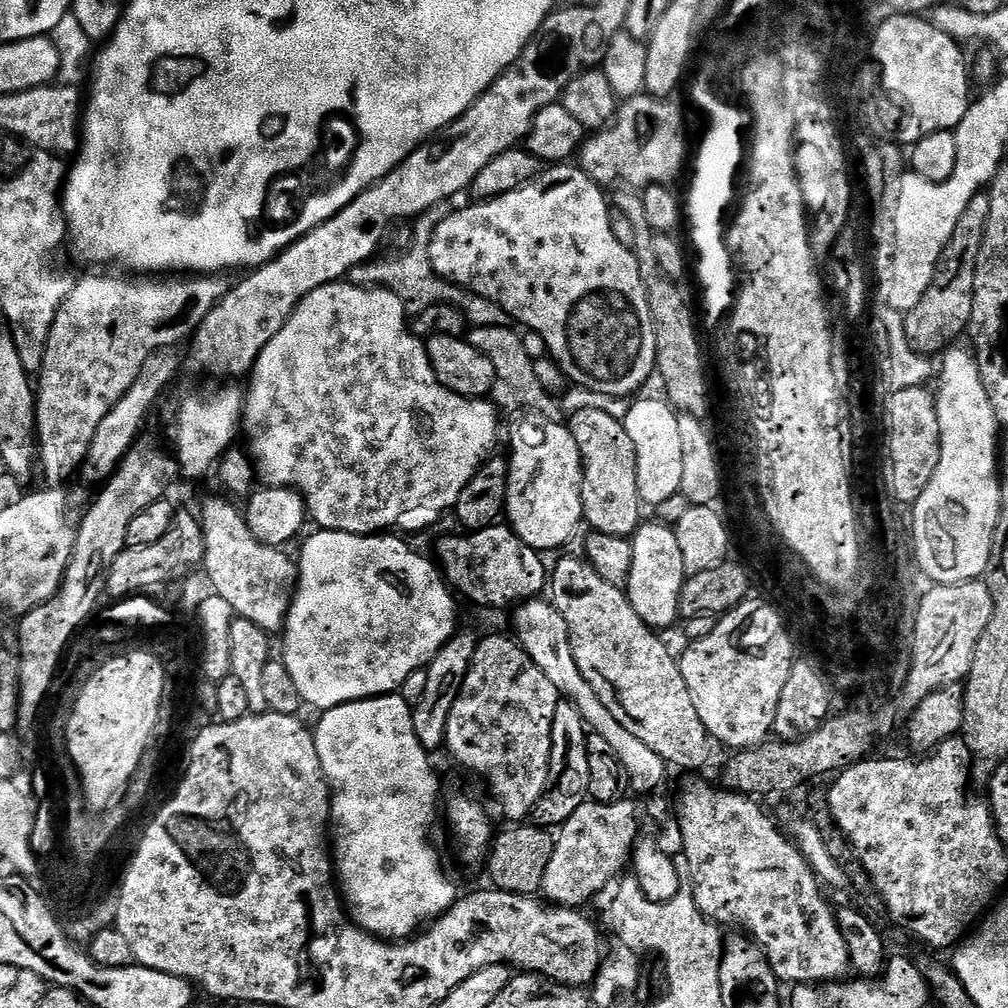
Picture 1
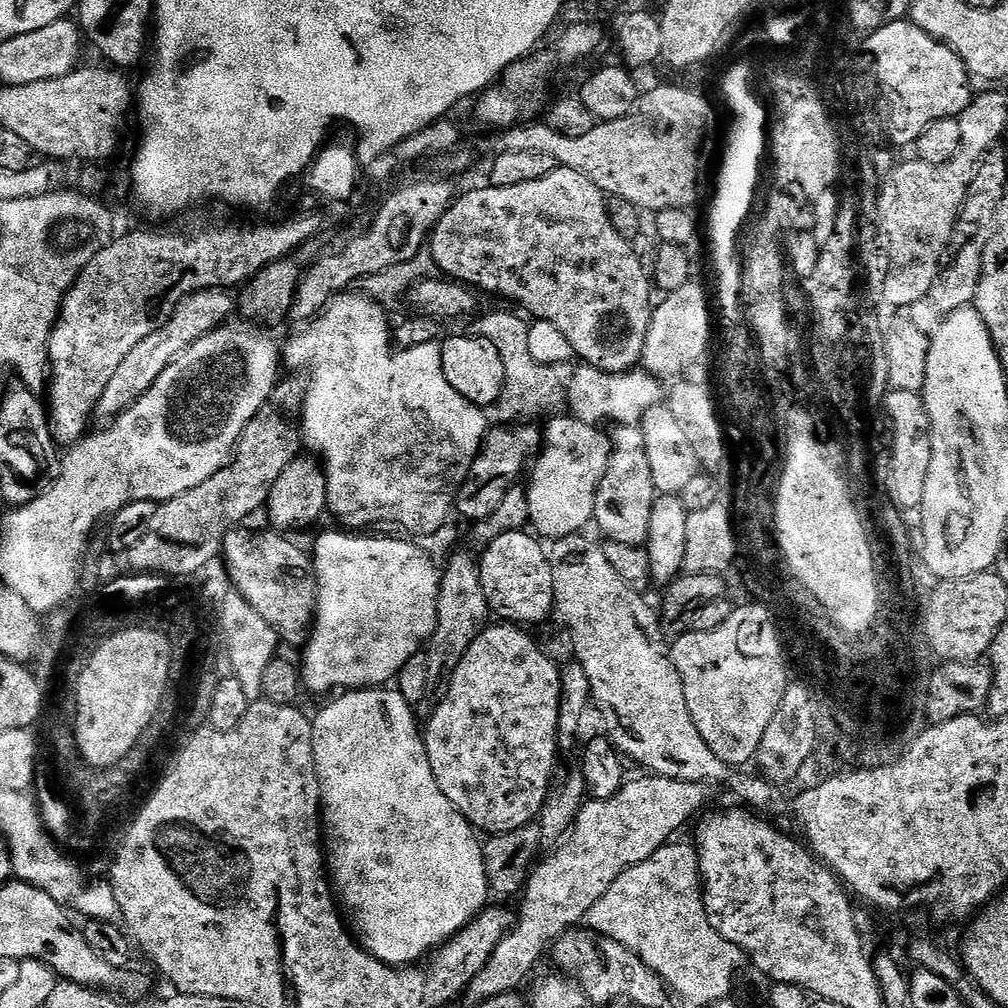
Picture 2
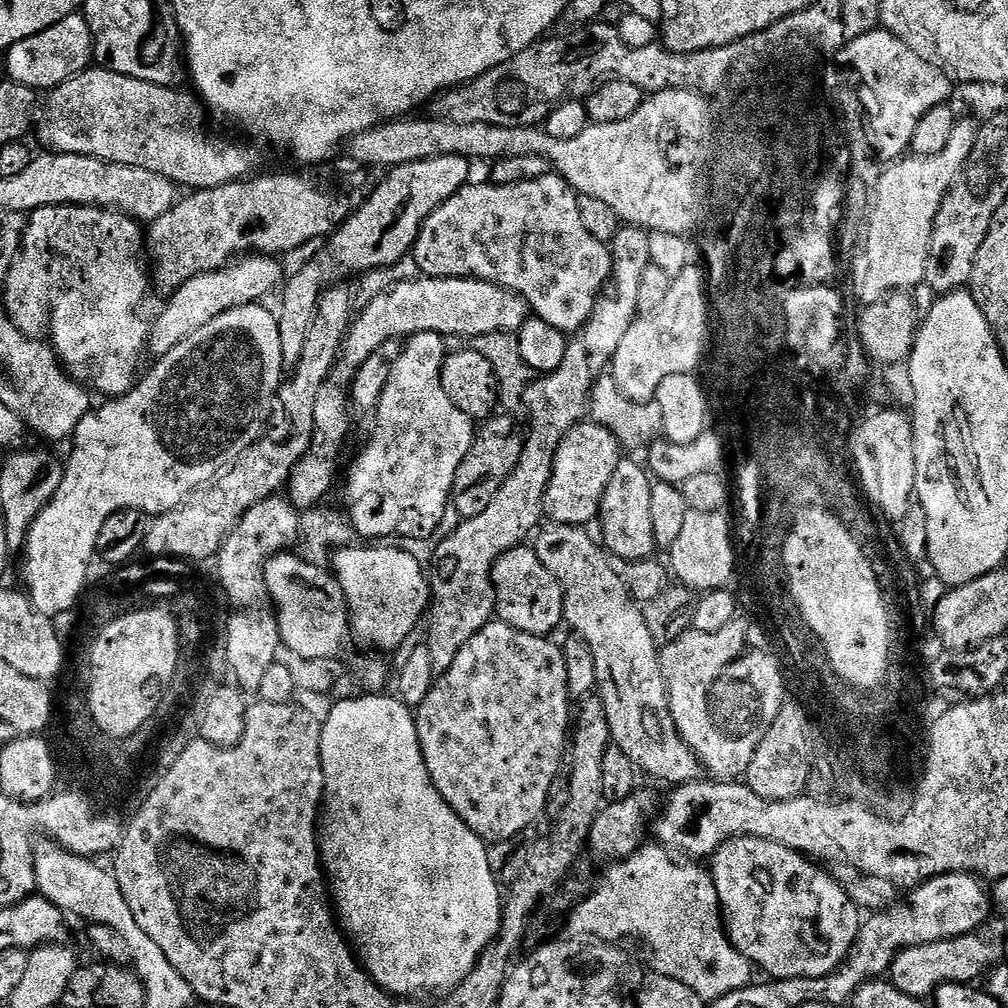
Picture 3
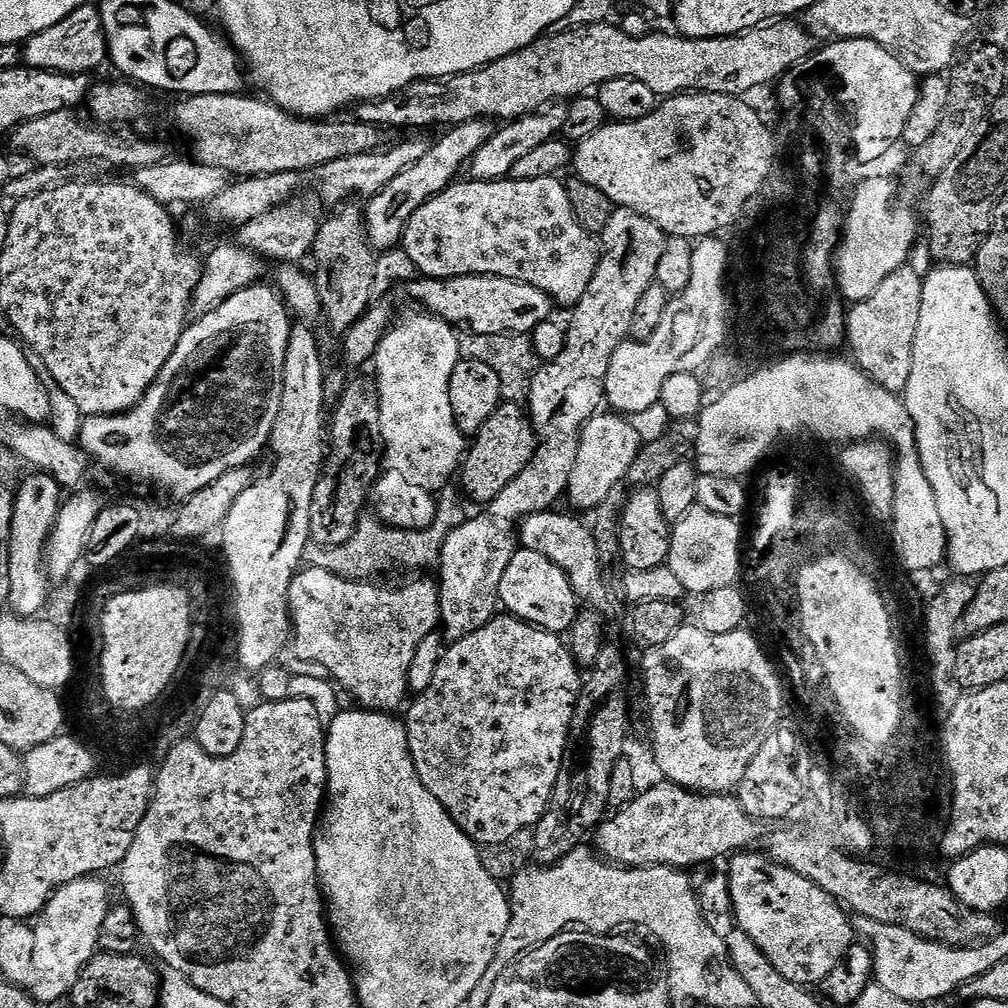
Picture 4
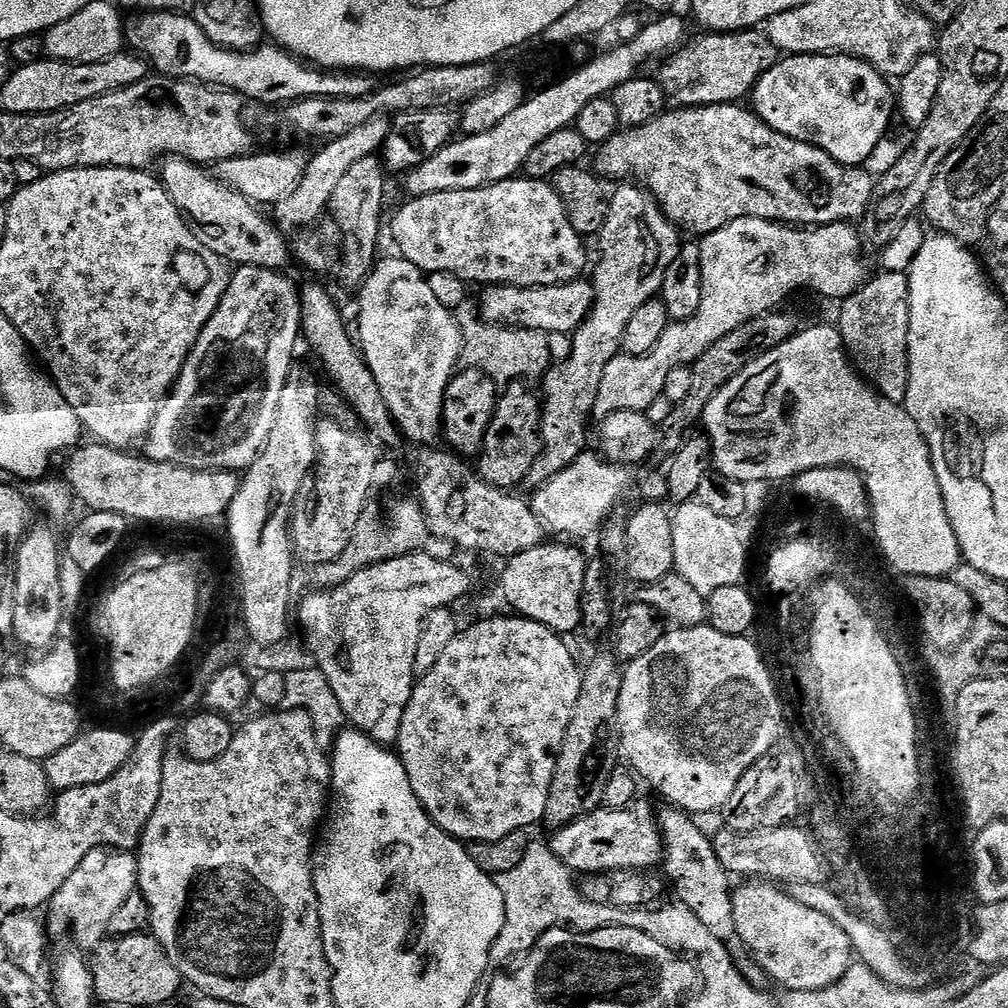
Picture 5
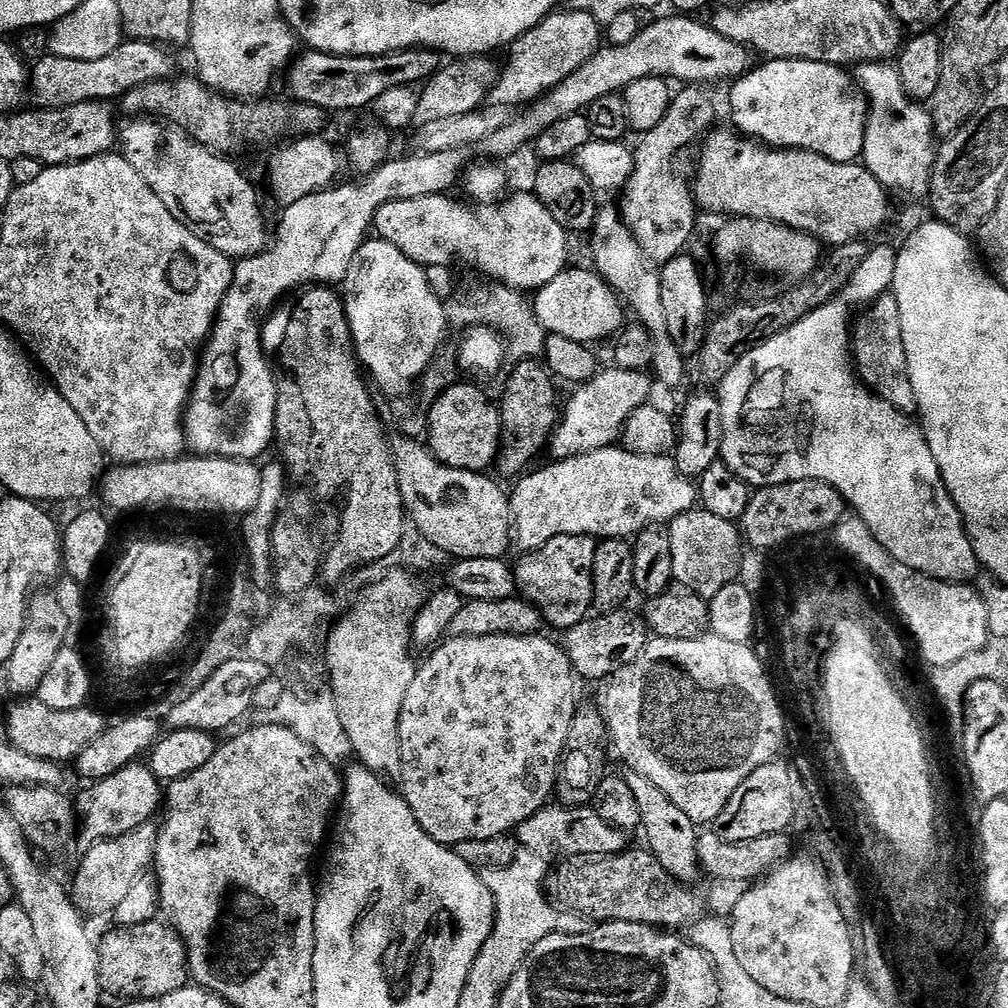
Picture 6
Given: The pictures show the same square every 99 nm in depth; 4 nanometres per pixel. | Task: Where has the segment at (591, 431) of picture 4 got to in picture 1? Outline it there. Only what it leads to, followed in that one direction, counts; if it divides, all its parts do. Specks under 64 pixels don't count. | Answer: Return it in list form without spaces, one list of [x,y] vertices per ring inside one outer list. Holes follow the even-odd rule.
[[[537,414],[524,417],[525,420],[518,421],[512,432],[504,516],[507,527],[519,540],[541,554],[548,554],[551,548],[562,547],[584,520],[584,464],[580,461],[578,442],[574,442],[574,434],[567,423],[554,422]]]

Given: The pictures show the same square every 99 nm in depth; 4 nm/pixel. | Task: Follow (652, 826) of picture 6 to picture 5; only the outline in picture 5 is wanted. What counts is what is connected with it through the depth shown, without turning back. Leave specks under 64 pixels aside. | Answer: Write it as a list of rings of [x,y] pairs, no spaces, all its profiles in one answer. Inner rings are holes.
[[[664,806],[664,809],[659,809],[658,819],[660,821],[660,835],[664,838],[664,858],[662,861],[662,869],[668,875],[672,882],[679,903],[689,907],[695,917],[702,920],[703,925],[707,927],[718,938],[719,942],[725,944],[732,955],[734,966],[742,973],[742,975],[755,988],[763,989],[766,984],[766,977],[760,965],[756,962],[756,957],[748,951],[748,947],[742,942],[742,938],[737,934],[734,926],[734,880],[729,872],[724,869],[722,862],[718,862],[718,854],[712,845],[712,836],[709,833],[704,833],[698,825],[695,824],[693,817],[685,812],[683,808],[675,806]]]

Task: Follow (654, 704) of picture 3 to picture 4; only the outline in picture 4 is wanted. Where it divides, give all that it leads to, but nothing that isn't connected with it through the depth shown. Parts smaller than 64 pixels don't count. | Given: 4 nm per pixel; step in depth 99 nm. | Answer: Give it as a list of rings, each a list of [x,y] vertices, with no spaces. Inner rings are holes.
[[[560,510],[530,514],[518,525],[518,540],[523,547],[542,554],[542,558],[550,558],[554,566],[562,569],[570,578],[572,588],[581,601],[592,606],[600,606],[607,598],[608,588],[604,585],[606,568],[600,563],[595,534],[587,523],[584,525],[572,516],[563,516]]]

